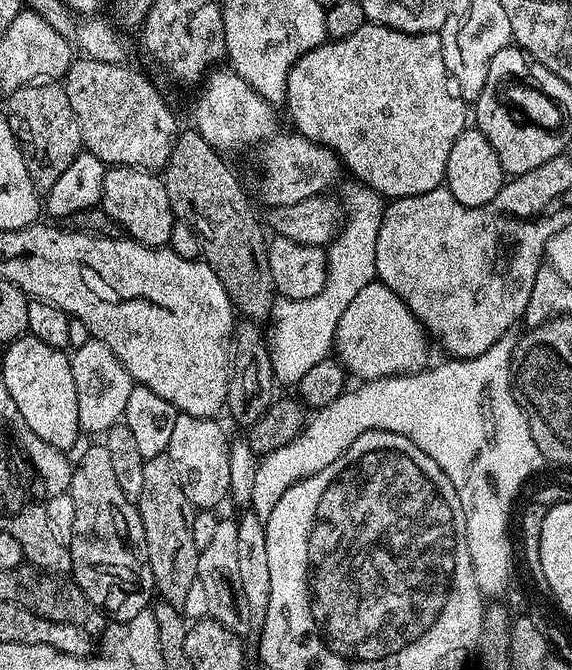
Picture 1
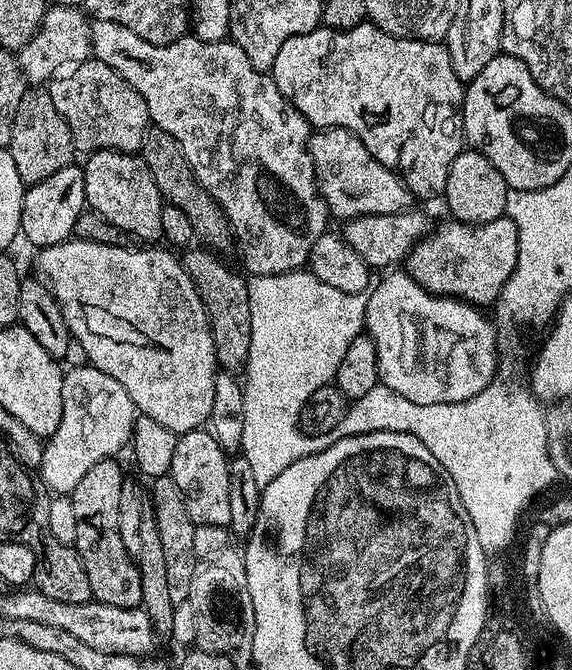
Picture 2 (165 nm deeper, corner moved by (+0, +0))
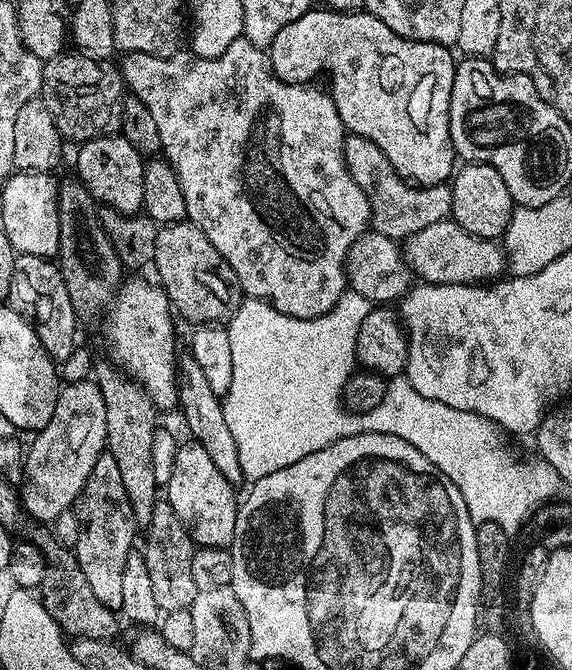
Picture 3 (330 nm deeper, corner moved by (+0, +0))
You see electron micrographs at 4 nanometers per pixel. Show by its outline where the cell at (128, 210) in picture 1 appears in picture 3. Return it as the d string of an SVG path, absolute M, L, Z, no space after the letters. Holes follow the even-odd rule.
M99 136L79 145L75 151L75 175L97 205L113 208L127 216L135 216L143 209L142 174L146 160L124 136Z

